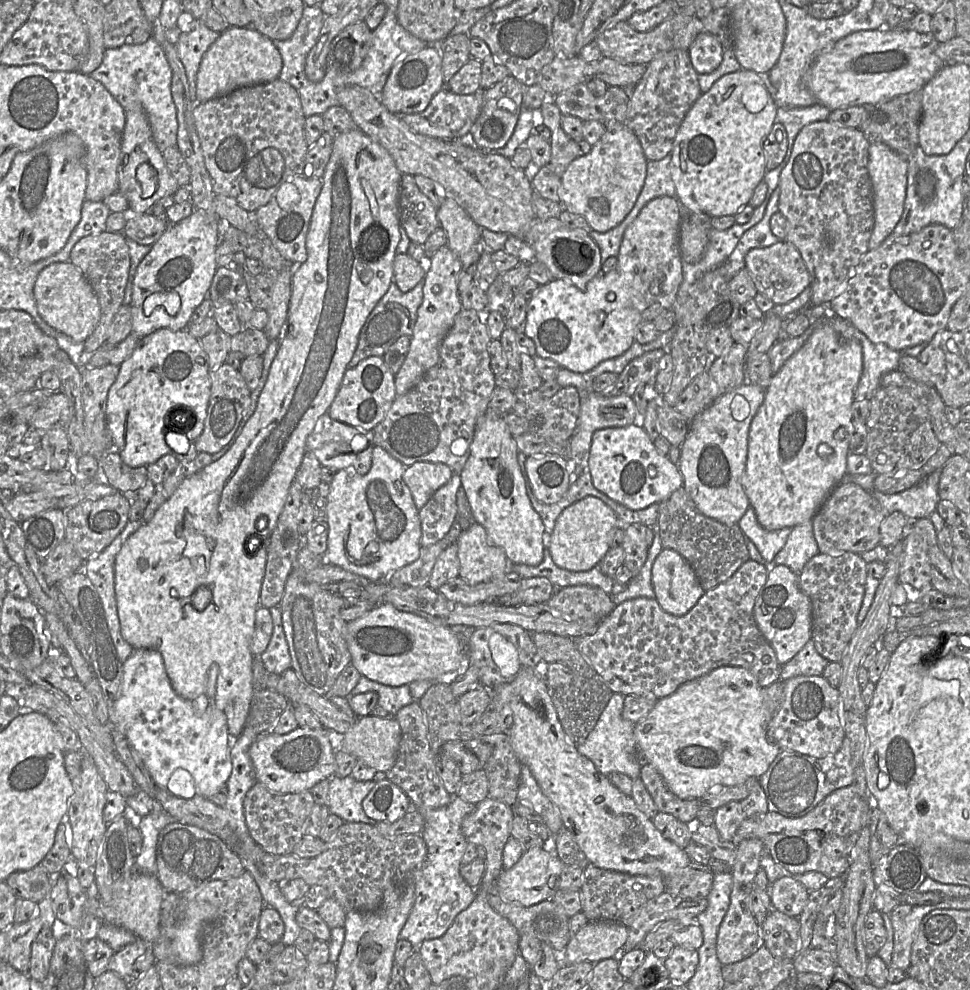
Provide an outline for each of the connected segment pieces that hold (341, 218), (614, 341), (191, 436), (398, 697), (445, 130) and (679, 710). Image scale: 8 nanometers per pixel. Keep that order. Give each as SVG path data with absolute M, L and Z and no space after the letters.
M360 129L339 134L333 142L333 150L322 177L321 192L315 202L309 229L306 235L307 259L296 269L291 281L291 297L287 321L278 340L278 349L272 362L267 381L259 395L256 409L245 424L231 448L218 460L187 477L172 496L158 508L153 518L141 526L126 540L115 558L115 595L122 637L134 649L154 649L163 657L166 673L174 691L183 699L194 701L205 695L208 672L213 664L218 666L215 706L227 717L228 732L237 738L242 733L253 695L253 662L251 640L255 628L255 613L260 605L260 592L267 562L266 539L277 526L290 486L295 479L304 453L307 438L314 430L317 420L327 411L341 385L348 364L357 347L359 333L369 314L388 291L393 281L393 261L401 239L399 217L399 192L401 172L390 153Z
M669 196L654 198L642 208L636 219L626 228L617 256L617 265L613 270L608 273L600 273L590 280L585 288L578 288L562 279L553 279L549 283L541 285L537 294L528 302L527 315L524 323L524 333L535 343L536 354L542 358L557 362L561 368L577 373L584 373L592 370L603 361L616 358L625 353L635 342L636 329L641 322L653 321L663 311L672 309L675 304L679 287L683 281L683 260L680 252L679 237L681 219L682 205L677 198Z
M165 328L143 337L131 356L120 364L119 374L108 391L106 422L114 450L119 452L126 465L146 467L173 453L165 440L168 428L177 425L180 428L176 429L187 429L191 426L181 432L186 434L189 442L195 442L204 429L210 392L209 360L198 339L187 330Z
M361 676L357 685L351 691L350 696L374 691L378 694L378 706L384 708L390 716L395 714L404 706L414 701L409 689L409 685L398 687L384 685Z
M445 86L433 96L423 112L399 116L412 131L418 134L442 140L466 140L469 139L470 130L480 115L484 93L485 89L480 88L473 94L458 95Z
M720 666L657 700L647 716L635 723L633 735L643 762L656 768L672 793L692 799L718 786L741 784L750 777L763 775L781 751L770 733L771 720L756 677L742 667Z

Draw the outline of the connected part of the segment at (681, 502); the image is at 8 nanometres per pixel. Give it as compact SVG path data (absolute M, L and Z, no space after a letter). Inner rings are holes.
M683 487L659 503L657 525L663 549L674 550L686 559L705 591L727 581L750 559L745 535L738 523L726 525L703 515Z

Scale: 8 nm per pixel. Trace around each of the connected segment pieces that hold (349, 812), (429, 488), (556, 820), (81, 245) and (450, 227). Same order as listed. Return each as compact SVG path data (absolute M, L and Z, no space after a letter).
M376 772L370 781L357 781L351 775L330 779L328 805L330 813L340 817L345 822L365 823L377 826L378 821L369 818L362 807L362 801L384 774Z
M416 462L405 467L403 480L420 511L431 496L451 479L453 474L451 468L444 463Z
M521 764L517 800L518 803L523 803L538 813L544 819L544 824L552 834L557 833L563 827L559 810L544 794L530 769L524 764Z
M104 231L81 238L73 247L69 261L85 276L96 294L100 306L100 319L92 334L83 342L86 355L101 348L108 337L113 318L121 307L130 269L129 247L123 232Z
M446 197L437 209L440 227L444 229L447 246L468 268L480 259L483 251L482 229L456 201Z

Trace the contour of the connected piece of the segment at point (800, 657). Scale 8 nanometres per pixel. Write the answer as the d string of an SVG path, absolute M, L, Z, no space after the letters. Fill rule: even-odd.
M812 639L786 664L780 673L780 680L786 681L795 676L820 676L829 661L821 656Z

